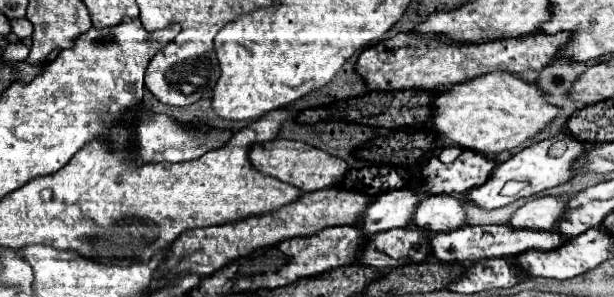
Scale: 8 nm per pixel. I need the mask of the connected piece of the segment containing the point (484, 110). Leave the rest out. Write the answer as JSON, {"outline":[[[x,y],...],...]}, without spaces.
{"outline":[[[494,71],[440,91],[432,99],[430,123],[440,137],[450,139],[464,149],[490,155],[514,149],[532,139],[558,113],[560,109],[546,103],[544,93],[534,83],[526,83],[512,73]]]}

